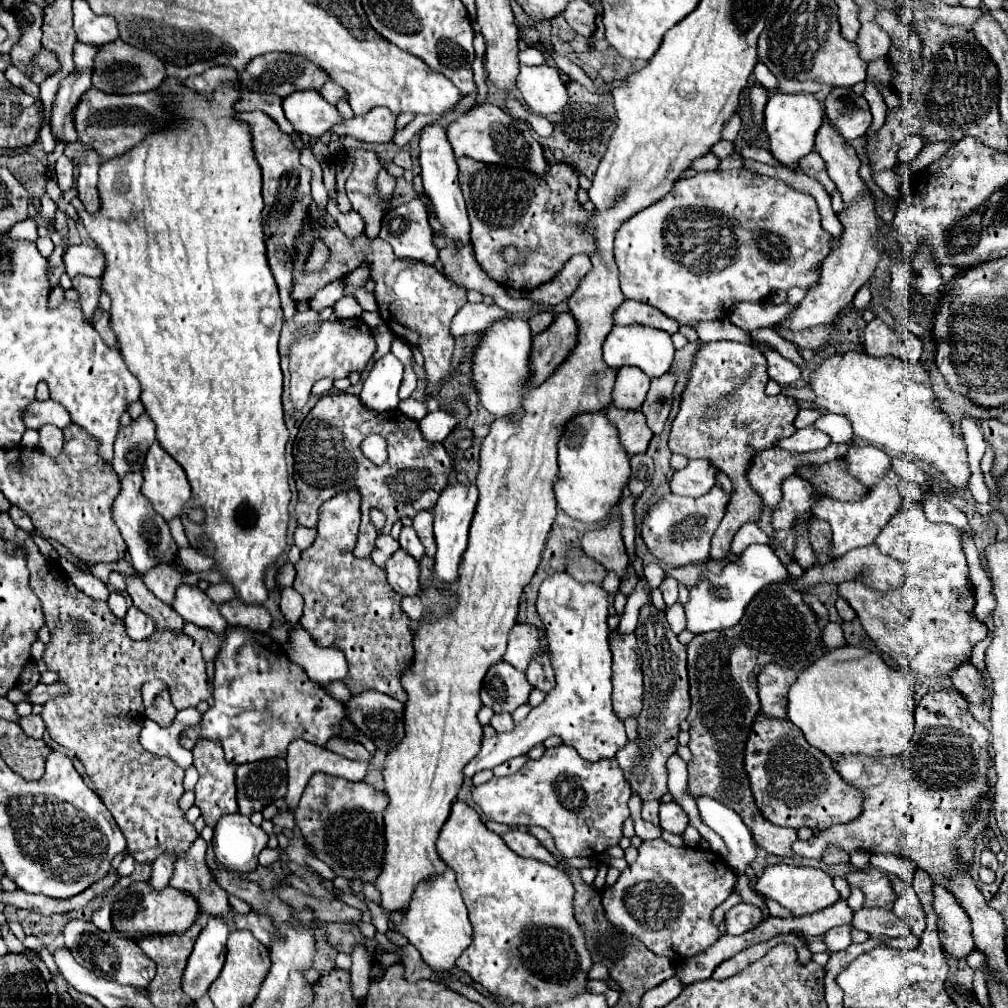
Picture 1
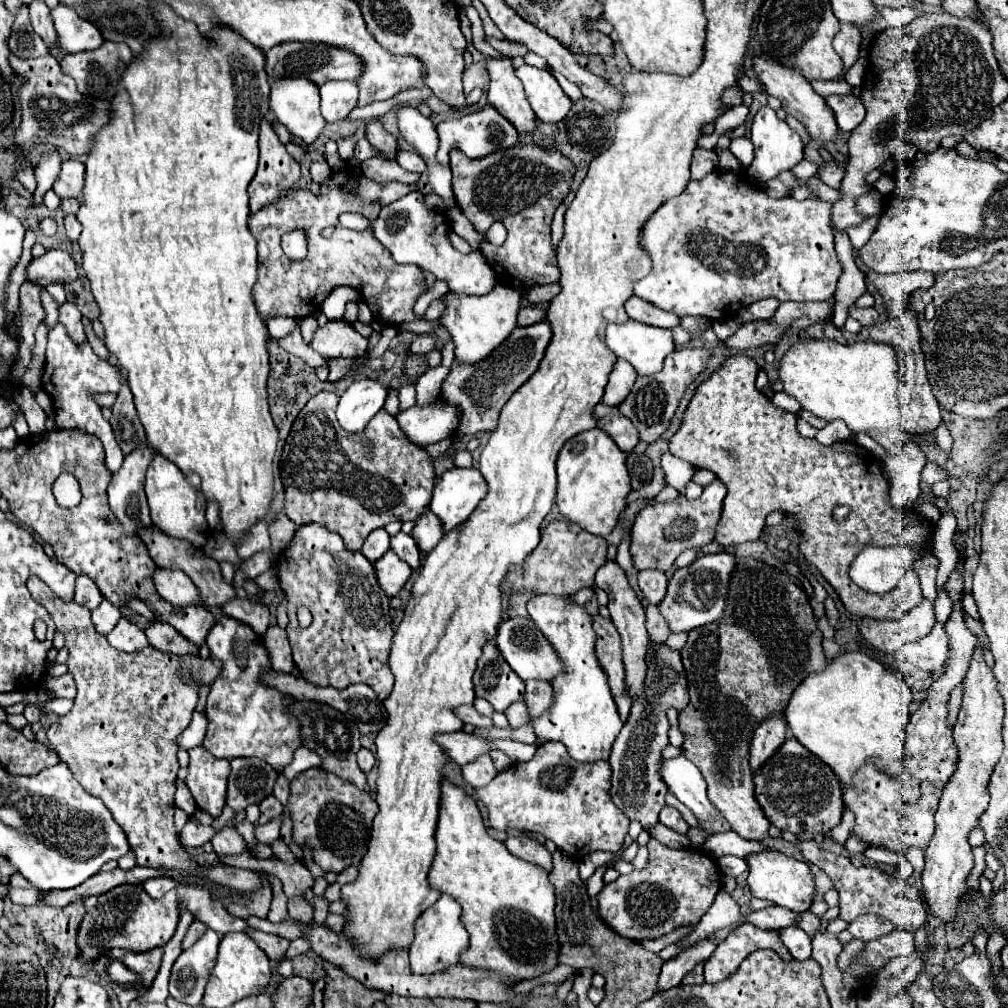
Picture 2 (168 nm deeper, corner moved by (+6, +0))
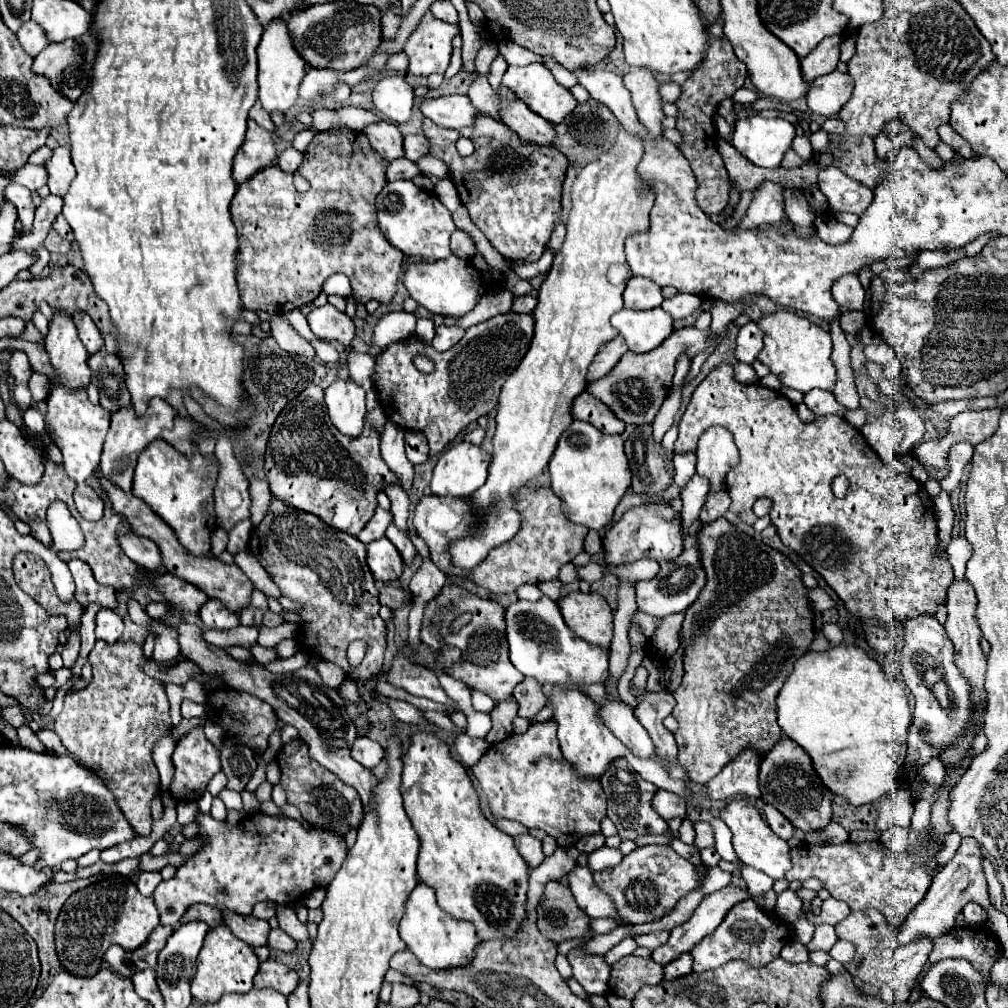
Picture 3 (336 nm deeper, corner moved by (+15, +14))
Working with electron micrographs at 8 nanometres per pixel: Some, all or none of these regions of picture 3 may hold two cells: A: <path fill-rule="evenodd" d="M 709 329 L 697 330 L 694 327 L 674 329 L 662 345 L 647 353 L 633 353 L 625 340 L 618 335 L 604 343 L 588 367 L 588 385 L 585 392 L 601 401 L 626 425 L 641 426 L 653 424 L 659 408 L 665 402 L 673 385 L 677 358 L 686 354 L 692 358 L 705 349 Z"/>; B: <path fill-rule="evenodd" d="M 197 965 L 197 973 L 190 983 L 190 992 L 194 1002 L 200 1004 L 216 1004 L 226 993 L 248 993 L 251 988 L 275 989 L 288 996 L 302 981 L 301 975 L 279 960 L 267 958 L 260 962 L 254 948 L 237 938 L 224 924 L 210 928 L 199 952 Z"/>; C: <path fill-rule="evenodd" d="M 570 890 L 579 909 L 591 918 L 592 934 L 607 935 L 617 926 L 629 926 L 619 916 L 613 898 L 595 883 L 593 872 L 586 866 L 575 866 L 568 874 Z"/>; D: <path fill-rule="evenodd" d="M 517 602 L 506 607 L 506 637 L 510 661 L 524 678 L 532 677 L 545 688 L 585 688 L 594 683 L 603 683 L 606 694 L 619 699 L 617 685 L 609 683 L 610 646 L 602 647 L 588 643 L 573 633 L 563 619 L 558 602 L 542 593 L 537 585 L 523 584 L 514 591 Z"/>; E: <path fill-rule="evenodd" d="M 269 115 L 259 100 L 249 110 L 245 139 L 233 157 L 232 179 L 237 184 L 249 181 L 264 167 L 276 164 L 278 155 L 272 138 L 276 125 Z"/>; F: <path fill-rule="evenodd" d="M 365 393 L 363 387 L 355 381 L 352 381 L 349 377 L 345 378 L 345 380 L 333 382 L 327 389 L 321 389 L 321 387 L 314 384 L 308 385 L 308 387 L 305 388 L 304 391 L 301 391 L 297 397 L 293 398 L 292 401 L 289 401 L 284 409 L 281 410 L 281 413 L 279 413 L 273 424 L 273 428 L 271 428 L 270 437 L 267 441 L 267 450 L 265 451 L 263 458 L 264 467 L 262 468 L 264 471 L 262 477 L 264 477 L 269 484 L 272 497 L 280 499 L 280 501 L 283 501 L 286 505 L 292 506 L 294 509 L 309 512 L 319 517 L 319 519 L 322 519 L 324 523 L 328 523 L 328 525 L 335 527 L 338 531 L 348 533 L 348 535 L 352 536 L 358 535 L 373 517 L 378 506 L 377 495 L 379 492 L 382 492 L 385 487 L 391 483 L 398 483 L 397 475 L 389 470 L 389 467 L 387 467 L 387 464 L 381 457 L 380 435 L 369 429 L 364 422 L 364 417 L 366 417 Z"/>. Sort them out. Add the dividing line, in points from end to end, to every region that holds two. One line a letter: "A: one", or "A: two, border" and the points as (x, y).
A: two, border (629, 350), (605, 374), (598, 379), (588, 382)
B: two, border (260, 962), (253, 978), (254, 987)
C: two, border (591, 918), (608, 916), (618, 925)
D: two, border (543, 595), (537, 600), (518, 600)
E: two, border (248, 118), (252, 118), (271, 132)
F: two, border (324, 389), (323, 402), (326, 413), (341, 433), (350, 438), (356, 437), (365, 423)

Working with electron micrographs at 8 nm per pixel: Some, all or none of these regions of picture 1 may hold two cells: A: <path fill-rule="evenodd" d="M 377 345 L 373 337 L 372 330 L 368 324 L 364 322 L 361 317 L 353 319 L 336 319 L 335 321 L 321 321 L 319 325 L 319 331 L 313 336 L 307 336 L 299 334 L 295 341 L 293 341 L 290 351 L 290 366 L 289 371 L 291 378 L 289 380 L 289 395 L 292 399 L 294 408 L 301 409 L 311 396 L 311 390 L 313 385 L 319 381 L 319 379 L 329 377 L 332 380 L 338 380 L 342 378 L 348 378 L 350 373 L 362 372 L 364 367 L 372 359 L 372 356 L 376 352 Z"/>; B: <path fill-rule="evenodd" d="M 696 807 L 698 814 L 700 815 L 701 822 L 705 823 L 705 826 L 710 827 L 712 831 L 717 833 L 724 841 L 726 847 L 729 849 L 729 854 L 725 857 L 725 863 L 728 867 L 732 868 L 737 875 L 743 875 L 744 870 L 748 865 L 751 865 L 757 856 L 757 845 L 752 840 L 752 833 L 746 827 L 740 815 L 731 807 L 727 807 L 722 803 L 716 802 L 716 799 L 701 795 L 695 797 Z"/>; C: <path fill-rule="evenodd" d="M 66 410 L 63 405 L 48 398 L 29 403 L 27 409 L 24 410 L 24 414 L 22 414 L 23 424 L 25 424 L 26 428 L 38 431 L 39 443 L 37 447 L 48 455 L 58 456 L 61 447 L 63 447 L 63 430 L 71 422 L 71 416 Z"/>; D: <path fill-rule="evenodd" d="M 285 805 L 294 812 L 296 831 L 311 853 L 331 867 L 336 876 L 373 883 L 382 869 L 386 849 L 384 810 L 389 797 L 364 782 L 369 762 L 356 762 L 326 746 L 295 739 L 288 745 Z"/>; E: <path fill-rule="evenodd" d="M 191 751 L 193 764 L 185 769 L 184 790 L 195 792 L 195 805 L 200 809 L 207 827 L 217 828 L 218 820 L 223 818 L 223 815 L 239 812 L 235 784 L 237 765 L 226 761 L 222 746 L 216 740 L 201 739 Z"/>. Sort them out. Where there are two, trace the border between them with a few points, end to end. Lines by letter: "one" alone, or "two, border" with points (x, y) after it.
A: one
B: one
C: two, border (63, 429), (47, 423), (37, 430)
D: two, border (362, 780), (354, 781), (342, 776), (316, 772), (305, 784), (297, 807), (292, 811)
E: two, border (193, 763), (198, 773), (193, 789)

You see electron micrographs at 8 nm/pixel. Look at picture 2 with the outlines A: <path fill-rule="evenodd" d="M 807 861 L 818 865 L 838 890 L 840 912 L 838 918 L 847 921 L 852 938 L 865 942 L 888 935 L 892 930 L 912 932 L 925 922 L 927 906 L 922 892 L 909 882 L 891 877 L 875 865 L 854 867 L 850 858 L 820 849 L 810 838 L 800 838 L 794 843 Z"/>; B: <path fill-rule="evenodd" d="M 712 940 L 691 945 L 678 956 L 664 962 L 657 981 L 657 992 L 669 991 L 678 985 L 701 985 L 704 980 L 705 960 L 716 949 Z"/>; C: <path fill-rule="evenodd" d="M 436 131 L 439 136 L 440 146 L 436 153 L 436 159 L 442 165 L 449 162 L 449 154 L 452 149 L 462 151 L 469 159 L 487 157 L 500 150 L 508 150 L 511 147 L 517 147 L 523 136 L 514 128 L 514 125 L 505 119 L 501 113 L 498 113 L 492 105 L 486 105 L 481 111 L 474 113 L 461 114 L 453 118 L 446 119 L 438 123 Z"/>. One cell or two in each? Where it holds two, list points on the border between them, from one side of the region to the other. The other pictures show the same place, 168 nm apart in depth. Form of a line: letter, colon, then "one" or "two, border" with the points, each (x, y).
A: two, border (849, 923), (858, 915), (869, 912), (887, 919), (894, 929)
B: two, border (703, 961), (698, 962), (681, 979), (681, 983)
C: one

